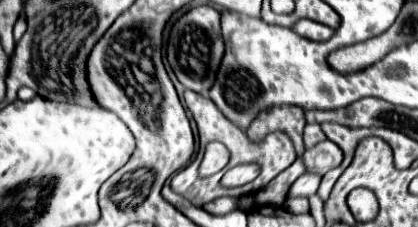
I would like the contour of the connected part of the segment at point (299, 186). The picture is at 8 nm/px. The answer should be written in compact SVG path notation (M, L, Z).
M306 172L302 174L288 190L288 196L310 196L318 190L318 184L320 184L320 176L318 174L312 174L312 172Z

